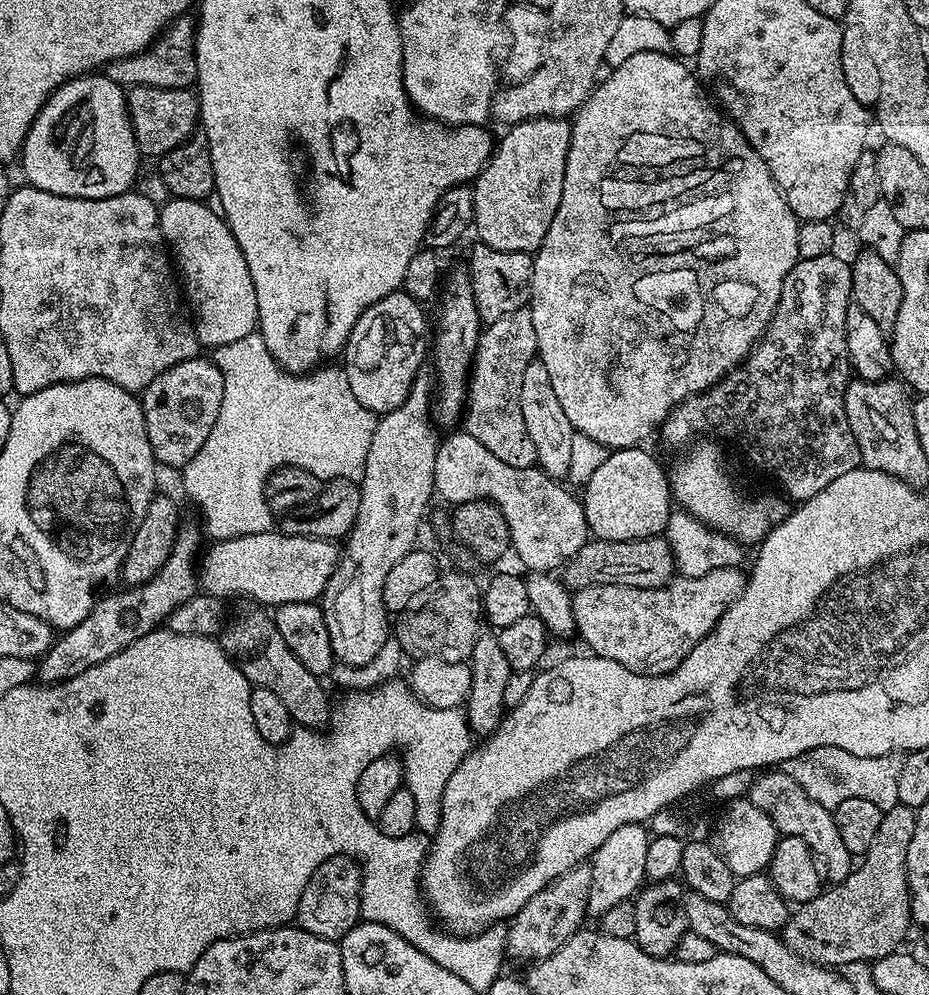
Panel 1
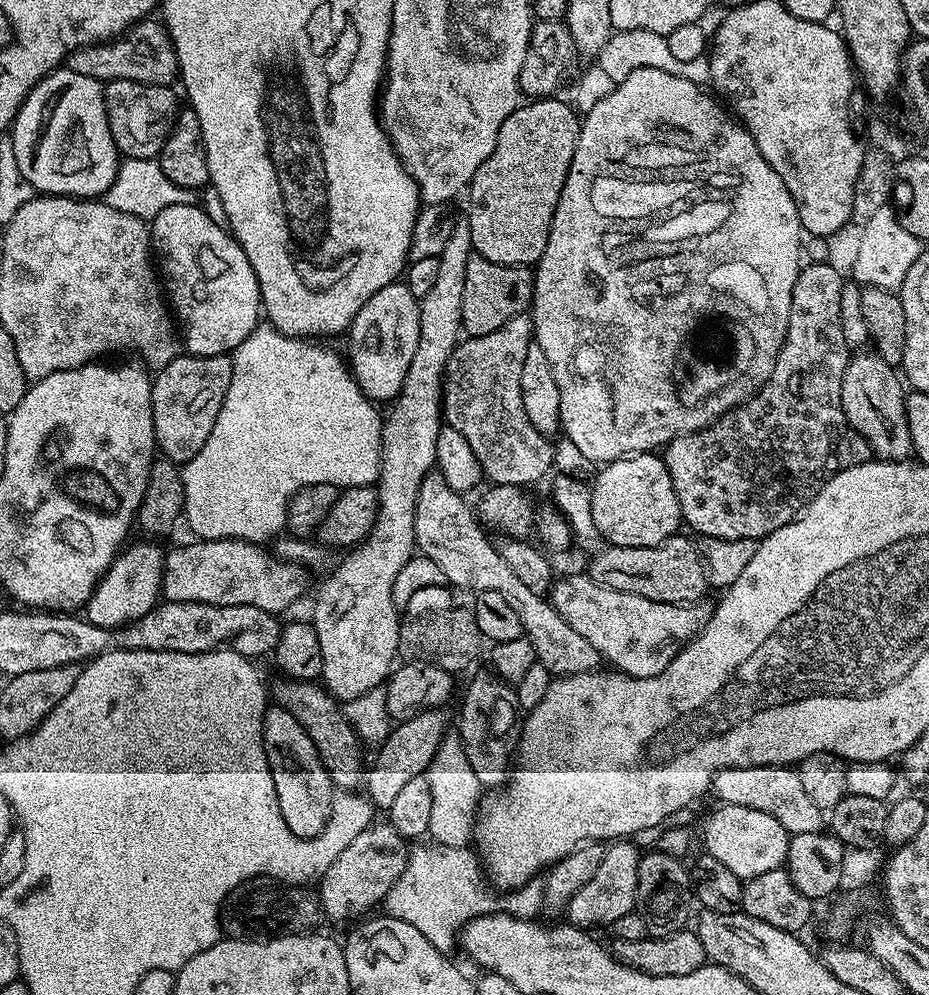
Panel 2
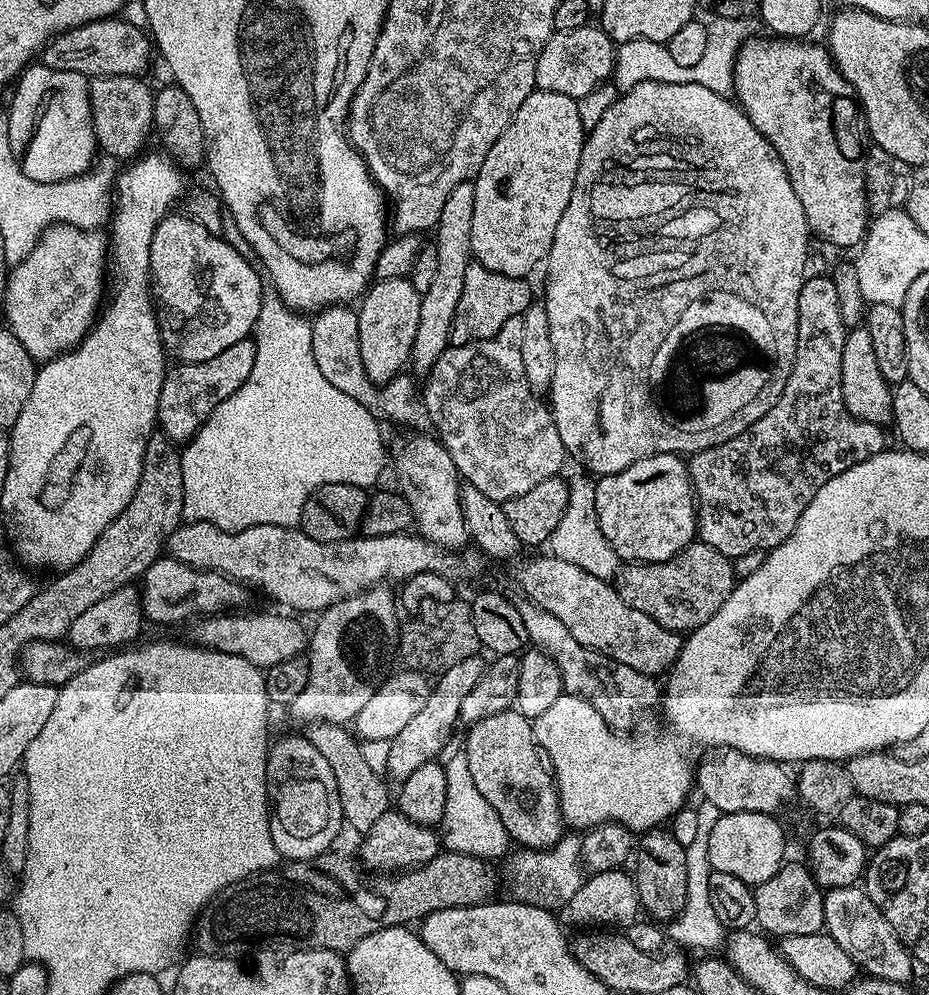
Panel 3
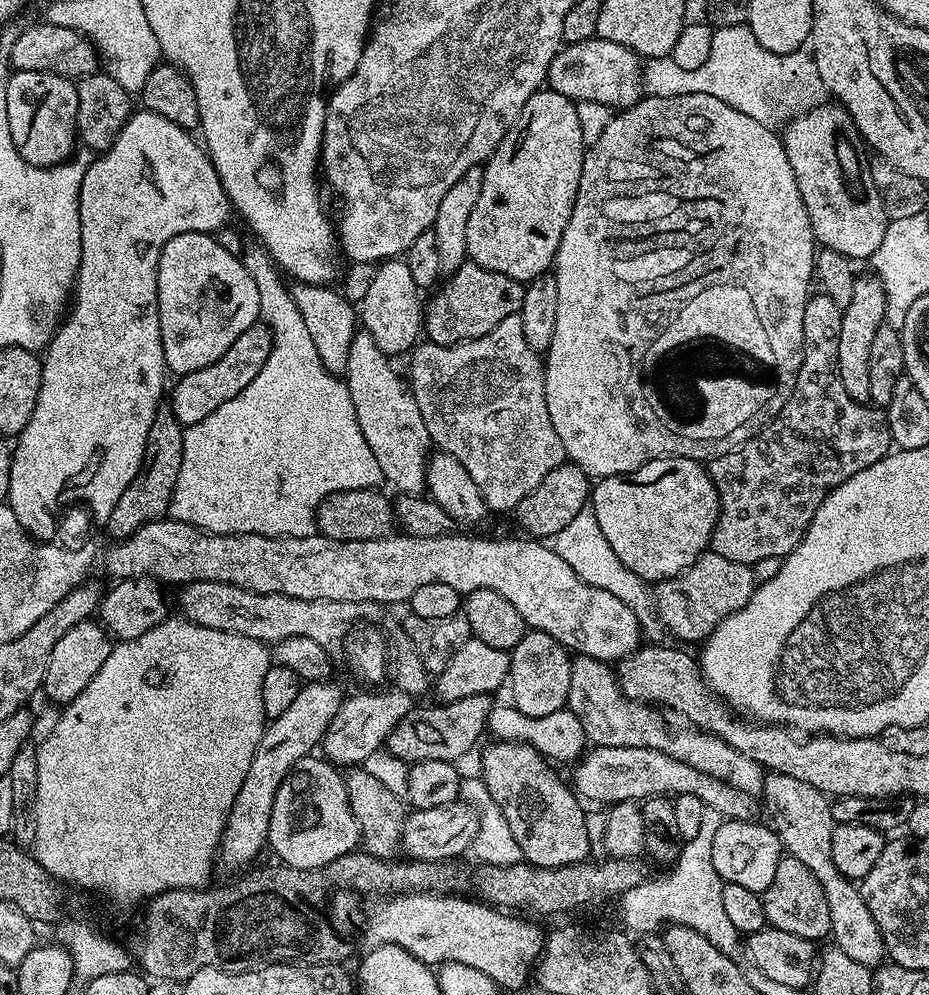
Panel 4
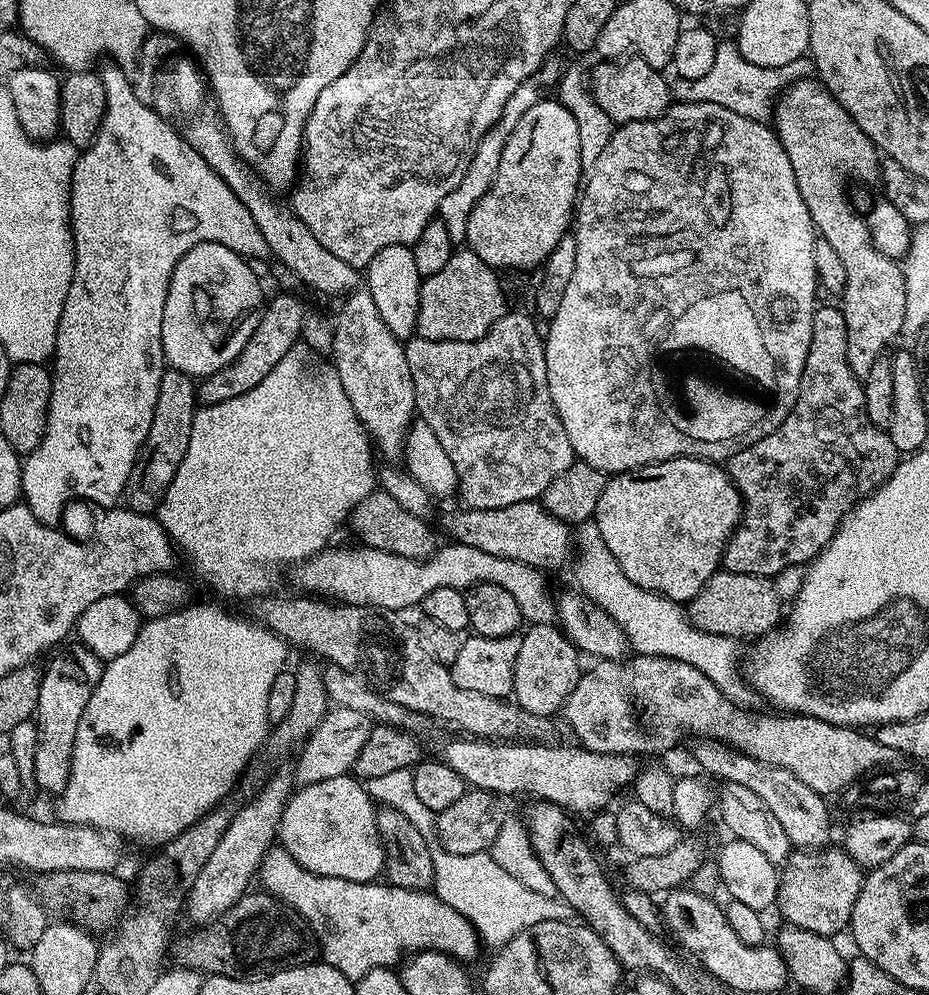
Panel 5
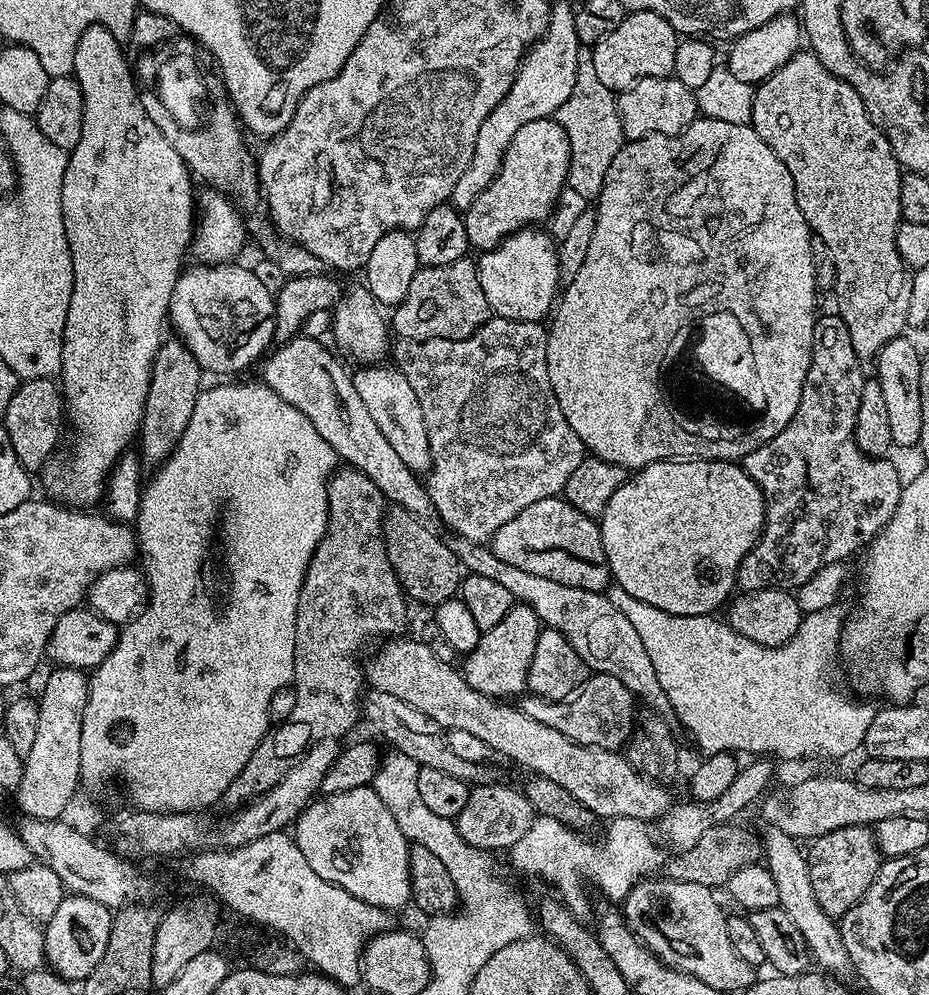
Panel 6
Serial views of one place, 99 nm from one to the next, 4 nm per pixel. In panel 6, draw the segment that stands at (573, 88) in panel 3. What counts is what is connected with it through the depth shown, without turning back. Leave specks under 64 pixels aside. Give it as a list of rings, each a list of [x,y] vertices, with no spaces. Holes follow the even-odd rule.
[[[672,76],[644,78],[623,89],[616,96],[616,109],[628,140],[637,140],[650,134],[679,136],[698,116],[695,91],[682,86],[682,82]]]

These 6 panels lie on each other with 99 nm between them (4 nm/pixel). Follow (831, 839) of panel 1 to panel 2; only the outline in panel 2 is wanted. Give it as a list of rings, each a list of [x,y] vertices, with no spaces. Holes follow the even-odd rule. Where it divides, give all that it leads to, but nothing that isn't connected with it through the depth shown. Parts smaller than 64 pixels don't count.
[[[768,765],[766,767],[727,768],[712,779],[711,791],[716,792],[720,804],[740,805],[754,810],[760,810],[769,816],[774,816],[789,834],[814,833],[824,826],[824,812],[807,795],[795,769],[785,765]]]

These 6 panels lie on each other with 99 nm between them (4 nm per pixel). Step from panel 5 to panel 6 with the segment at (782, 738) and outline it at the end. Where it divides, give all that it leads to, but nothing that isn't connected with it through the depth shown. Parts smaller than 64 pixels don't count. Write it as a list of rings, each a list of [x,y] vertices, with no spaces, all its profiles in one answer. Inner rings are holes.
[[[598,672],[589,675],[583,686],[573,692],[569,699],[543,700],[541,696],[528,694],[519,701],[518,707],[534,722],[542,722],[542,726],[550,726],[550,730],[566,734],[566,738],[570,738],[576,744],[587,748],[620,750],[630,739],[628,700],[630,701],[630,693],[626,686],[622,686],[622,682],[618,682],[618,678]]]

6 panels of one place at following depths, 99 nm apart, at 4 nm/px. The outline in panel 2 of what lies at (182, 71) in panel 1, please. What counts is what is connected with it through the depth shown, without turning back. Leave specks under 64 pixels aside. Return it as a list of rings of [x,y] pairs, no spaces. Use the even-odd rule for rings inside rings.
[[[145,18],[133,24],[123,36],[114,40],[105,40],[102,44],[91,44],[85,48],[75,48],[66,57],[66,67],[78,74],[86,74],[86,78],[94,78],[101,82],[110,80],[133,80],[134,82],[146,82],[147,84],[173,83],[180,74],[180,63],[174,50],[174,42],[170,38],[167,28],[156,18]]]

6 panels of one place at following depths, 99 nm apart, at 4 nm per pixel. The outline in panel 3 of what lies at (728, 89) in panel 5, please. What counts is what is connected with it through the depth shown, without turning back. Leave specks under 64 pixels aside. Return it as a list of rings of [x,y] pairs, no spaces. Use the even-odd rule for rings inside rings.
[[[713,15],[711,19],[707,21],[706,55],[695,66],[678,66],[678,62],[674,62],[674,58],[670,58],[667,44],[650,42],[646,38],[616,44],[614,83],[617,89],[621,93],[625,93],[642,82],[674,82],[675,84],[706,86],[721,94],[731,93],[733,91],[732,75],[736,65],[736,55],[740,53],[744,41],[749,39],[748,26],[750,24],[748,20],[722,18],[717,15]]]

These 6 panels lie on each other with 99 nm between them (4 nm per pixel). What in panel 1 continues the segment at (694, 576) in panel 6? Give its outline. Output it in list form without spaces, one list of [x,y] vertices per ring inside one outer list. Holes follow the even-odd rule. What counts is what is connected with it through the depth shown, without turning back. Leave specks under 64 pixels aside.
[[[637,446],[635,448],[617,448],[609,451],[606,462],[602,462],[602,466],[598,466],[598,470],[590,477],[590,482],[583,485],[582,503],[585,510],[585,518],[588,523],[589,533],[597,540],[641,540],[642,538],[650,538],[651,536],[661,535],[667,526],[668,516],[674,511],[674,501],[672,498],[672,490],[668,486],[668,472],[663,468],[654,457],[648,452],[643,452],[643,447]]]

